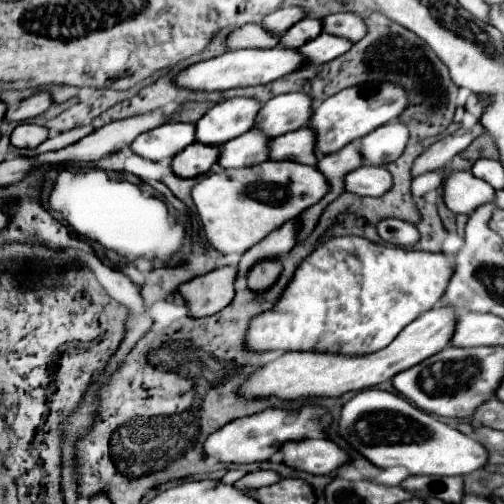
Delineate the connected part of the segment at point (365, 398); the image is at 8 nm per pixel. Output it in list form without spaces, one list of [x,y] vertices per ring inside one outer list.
[[[364,389],[356,393],[344,407],[338,419],[338,435],[356,449],[362,457],[366,457],[372,465],[380,469],[388,469],[394,465],[406,467],[412,475],[468,475],[478,467],[486,465],[486,449],[474,441],[472,437],[462,435],[458,429],[440,423],[436,417],[420,411],[418,407],[410,405],[404,397],[380,389]]]

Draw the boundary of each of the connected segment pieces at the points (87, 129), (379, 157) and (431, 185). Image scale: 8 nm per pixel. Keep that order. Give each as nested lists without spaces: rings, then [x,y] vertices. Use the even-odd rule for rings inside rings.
[[[84,125],[84,127],[76,127],[76,129],[70,129],[70,131],[64,131],[56,137],[48,137],[42,145],[38,145],[36,149],[16,149],[16,147],[10,147],[10,155],[16,157],[16,155],[40,155],[40,153],[46,153],[46,151],[60,151],[72,143],[76,143],[78,139],[82,139],[84,135],[90,135],[94,131],[94,125]]]
[[[400,121],[386,123],[356,141],[364,161],[370,165],[392,163],[392,159],[398,159],[398,155],[406,149],[406,143],[408,127]]]
[[[434,171],[434,173],[424,173],[424,175],[416,177],[416,179],[412,181],[412,185],[410,185],[410,191],[412,191],[414,197],[422,197],[422,195],[426,195],[428,191],[438,189],[440,185],[442,185],[442,175]]]

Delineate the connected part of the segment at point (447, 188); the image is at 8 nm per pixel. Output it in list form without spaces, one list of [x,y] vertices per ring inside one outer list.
[[[452,171],[444,179],[442,199],[452,213],[470,215],[482,203],[494,199],[494,189],[482,179],[476,179],[470,171]]]

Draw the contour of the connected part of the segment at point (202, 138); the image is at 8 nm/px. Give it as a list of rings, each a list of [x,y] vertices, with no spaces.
[[[226,99],[216,103],[198,123],[196,123],[196,141],[204,145],[224,145],[226,141],[240,137],[250,131],[256,123],[260,111],[256,99]]]

